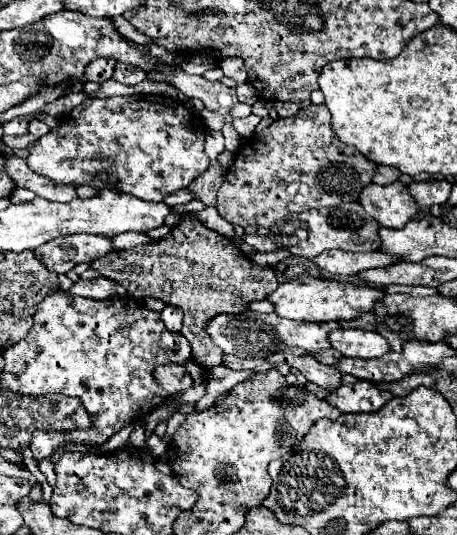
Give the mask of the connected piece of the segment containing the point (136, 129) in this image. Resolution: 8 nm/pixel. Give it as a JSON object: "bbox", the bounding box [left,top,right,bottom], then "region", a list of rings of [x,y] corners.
{"bbox":[27,96,211,202],"region":[[[163,96],[91,98],[73,108],[65,118],[59,118],[59,126],[51,128],[49,134],[41,136],[29,148],[27,164],[33,172],[59,184],[93,184],[97,190],[113,188],[147,202],[161,202],[165,196],[187,188],[211,164],[203,150],[205,127],[198,114],[182,112],[186,108],[177,102],[163,102]]]}

